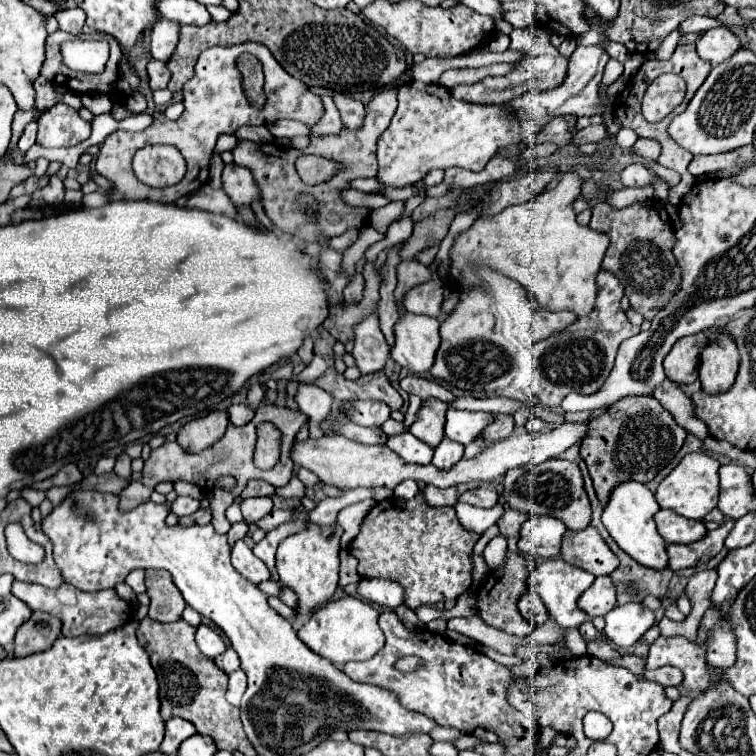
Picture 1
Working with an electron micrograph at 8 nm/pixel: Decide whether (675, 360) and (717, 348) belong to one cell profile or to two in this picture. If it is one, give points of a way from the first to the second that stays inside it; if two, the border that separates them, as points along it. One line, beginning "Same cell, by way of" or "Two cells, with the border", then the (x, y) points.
Two cells, with the border (698, 379), (698, 367), (701, 352), (707, 347), (708, 344), (707, 332)

